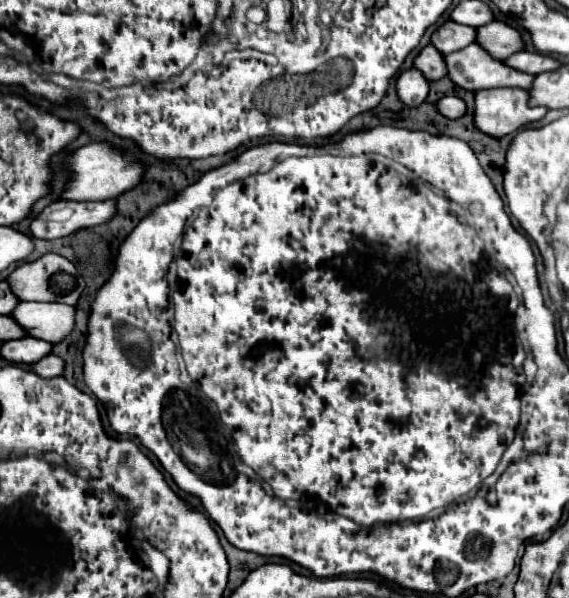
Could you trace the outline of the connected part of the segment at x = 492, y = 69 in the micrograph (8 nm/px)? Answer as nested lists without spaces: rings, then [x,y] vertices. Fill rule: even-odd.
[[[471,44],[459,52],[451,52],[445,56],[447,62],[447,70],[449,70],[449,78],[465,88],[465,90],[485,90],[485,88],[509,88],[509,86],[517,86],[517,88],[531,88],[535,76],[527,76],[527,72],[515,72],[515,68],[507,68],[507,64],[495,60],[489,56],[489,52],[485,48],[479,48],[479,44]]]

